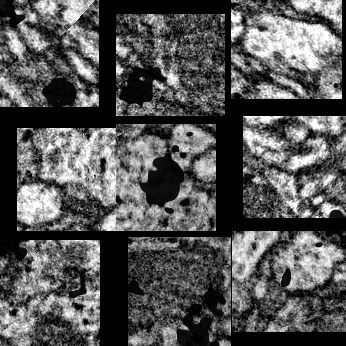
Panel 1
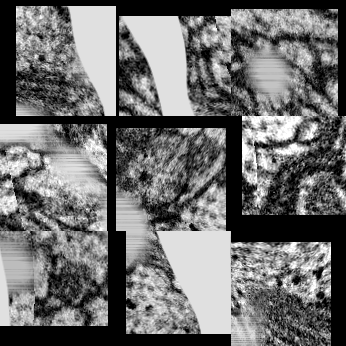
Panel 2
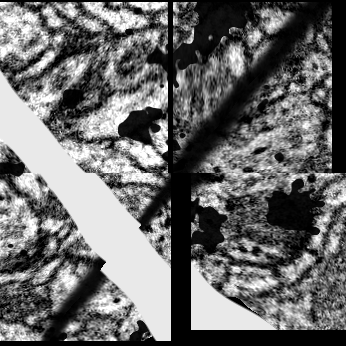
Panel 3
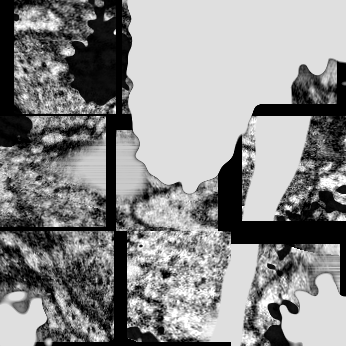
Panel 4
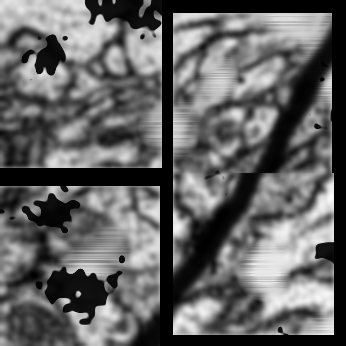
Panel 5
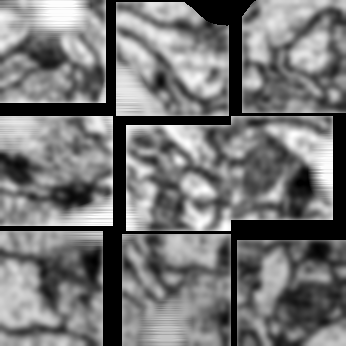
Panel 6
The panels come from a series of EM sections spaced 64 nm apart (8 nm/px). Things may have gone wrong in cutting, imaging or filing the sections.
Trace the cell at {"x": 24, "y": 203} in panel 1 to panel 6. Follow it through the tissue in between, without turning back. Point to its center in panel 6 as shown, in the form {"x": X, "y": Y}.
{"x": 270, "y": 270}

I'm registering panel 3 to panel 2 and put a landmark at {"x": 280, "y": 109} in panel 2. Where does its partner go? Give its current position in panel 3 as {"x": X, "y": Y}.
{"x": 261, "y": 34}

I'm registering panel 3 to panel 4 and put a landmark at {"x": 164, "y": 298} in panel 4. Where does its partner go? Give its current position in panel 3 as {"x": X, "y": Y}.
{"x": 165, "y": 240}

